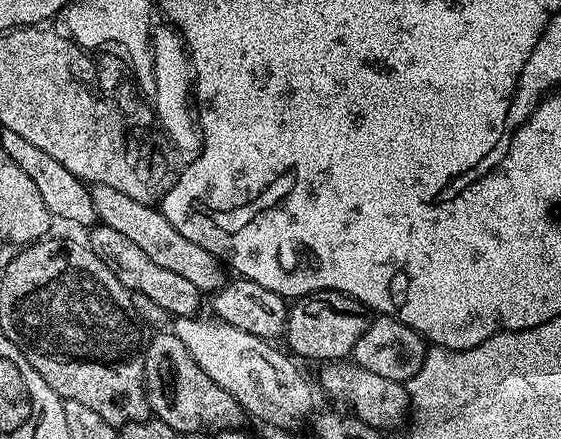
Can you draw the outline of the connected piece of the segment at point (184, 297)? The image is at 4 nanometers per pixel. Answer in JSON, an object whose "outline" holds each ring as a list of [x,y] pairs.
{"outline":[[[97,224],[88,234],[89,249],[107,264],[107,268],[111,268],[111,272],[115,272],[119,284],[123,284],[130,292],[155,300],[155,304],[159,304],[159,308],[166,310],[170,316],[192,318],[198,313],[197,305],[200,304],[202,295],[195,288],[195,284],[187,280],[187,276],[179,276],[179,272],[171,272],[167,268],[162,268],[160,264],[155,264],[155,260],[151,260],[151,256],[143,252],[143,248],[138,248],[134,242],[127,240],[123,232],[115,232],[115,228]]]}

